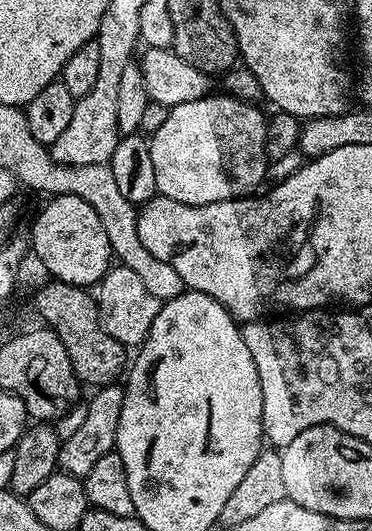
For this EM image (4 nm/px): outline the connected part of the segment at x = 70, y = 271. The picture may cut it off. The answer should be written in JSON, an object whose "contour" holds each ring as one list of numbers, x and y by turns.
{"contour":[[58,195,47,200,48,204,36,215,36,220,32,223,32,243,30,239,30,251,40,258,40,263,49,271,53,280,61,283,69,283,75,287,85,289,99,284,104,278,110,264,113,262,112,246,110,237,106,237,106,229,102,226,102,221,98,213,82,197,77,195]]}

